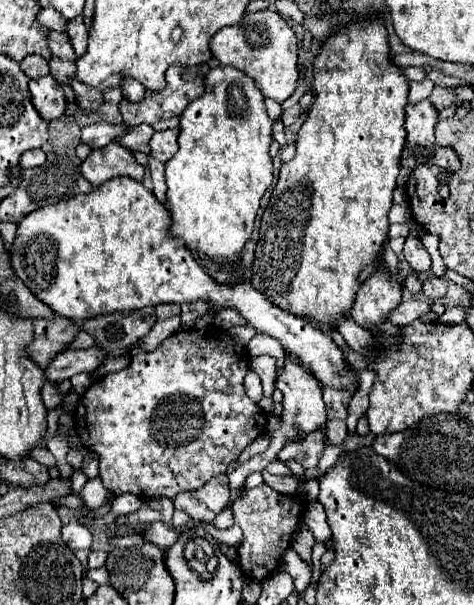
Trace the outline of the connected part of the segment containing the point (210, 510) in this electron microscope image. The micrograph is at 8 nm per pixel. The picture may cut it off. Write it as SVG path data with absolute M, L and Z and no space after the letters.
M220 474L198 490L178 494L174 498L174 508L186 512L194 520L212 522L226 508L228 500L230 500L228 476Z

